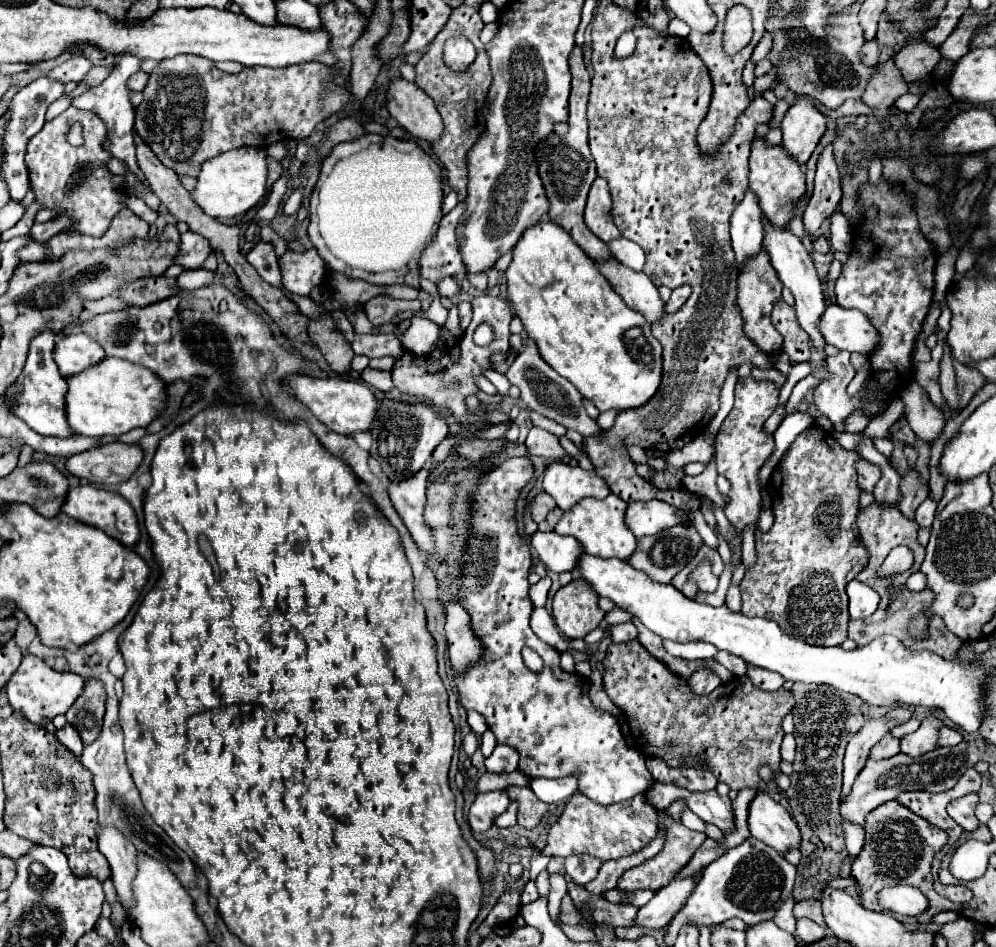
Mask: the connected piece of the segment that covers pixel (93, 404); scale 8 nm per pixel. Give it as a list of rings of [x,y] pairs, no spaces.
[[[105,357],[99,365],[69,377],[67,383],[67,421],[75,433],[87,437],[119,437],[131,429],[147,427],[167,407],[167,383],[151,369],[117,357]]]

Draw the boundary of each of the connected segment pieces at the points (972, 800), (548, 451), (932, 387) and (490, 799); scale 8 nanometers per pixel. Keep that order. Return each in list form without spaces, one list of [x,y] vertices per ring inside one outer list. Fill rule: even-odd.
[[[969,793],[961,799],[955,799],[947,806],[947,813],[965,831],[975,831],[979,820],[975,817],[975,807],[979,803],[977,793]]]
[[[539,427],[529,429],[525,445],[527,445],[531,455],[541,455],[541,457],[547,457],[551,461],[561,461],[567,457],[565,449],[559,445],[559,439],[555,435],[551,435],[549,431],[539,429]]]
[[[929,361],[929,363],[919,363],[919,373],[917,373],[917,381],[927,389],[931,401],[941,407],[943,405],[943,395],[939,391],[939,383],[937,383],[937,377],[939,377],[939,365]]]
[[[489,791],[489,793],[479,793],[477,799],[473,801],[469,809],[469,825],[475,833],[485,833],[495,817],[499,817],[507,805],[511,803],[507,791]]]

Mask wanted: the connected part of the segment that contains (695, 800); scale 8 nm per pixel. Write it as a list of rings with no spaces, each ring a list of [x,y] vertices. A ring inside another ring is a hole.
[[[717,791],[709,793],[683,793],[683,799],[687,801],[687,807],[699,815],[705,823],[717,825],[721,831],[733,829],[733,807],[729,797],[721,797]]]

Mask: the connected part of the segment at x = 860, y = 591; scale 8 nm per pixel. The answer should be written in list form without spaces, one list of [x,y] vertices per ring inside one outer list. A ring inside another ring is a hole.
[[[853,579],[847,585],[847,595],[849,595],[849,615],[851,619],[865,619],[869,617],[877,605],[879,605],[879,595],[869,589],[869,585]]]

